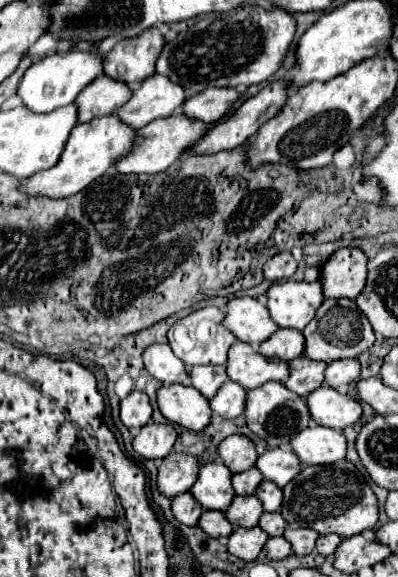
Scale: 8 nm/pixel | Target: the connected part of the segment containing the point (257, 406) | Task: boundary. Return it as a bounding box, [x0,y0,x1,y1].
[246,382,312,448]

